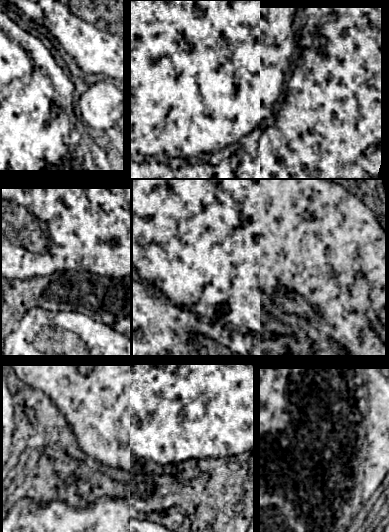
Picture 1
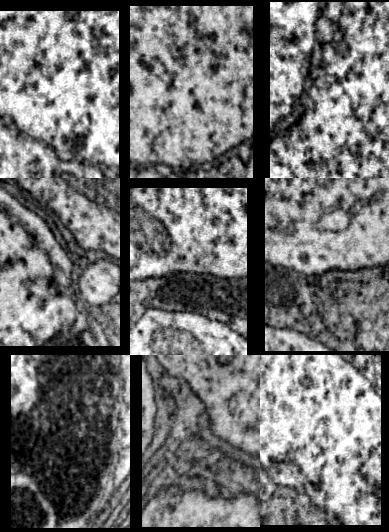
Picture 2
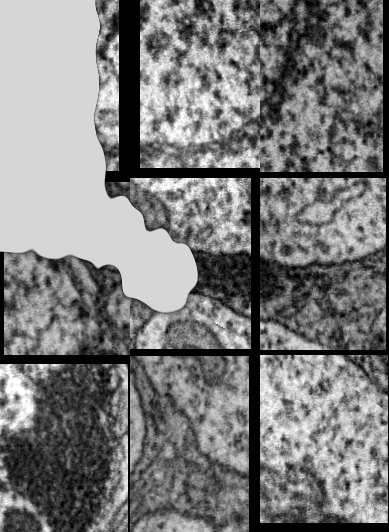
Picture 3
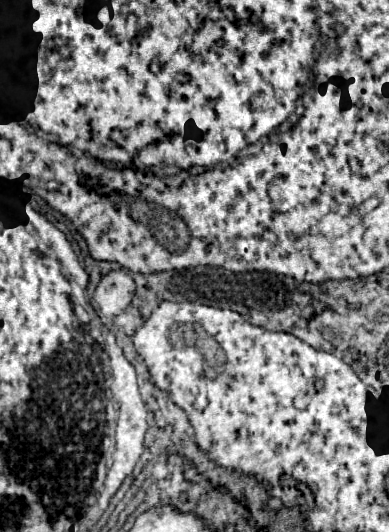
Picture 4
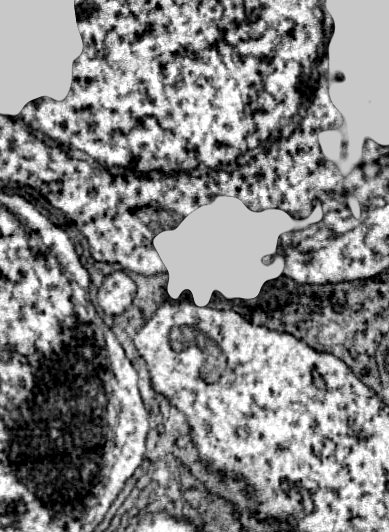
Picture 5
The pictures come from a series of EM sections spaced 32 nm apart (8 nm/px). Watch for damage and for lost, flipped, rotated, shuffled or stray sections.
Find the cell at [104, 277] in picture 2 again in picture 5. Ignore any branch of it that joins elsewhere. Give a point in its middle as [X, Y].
[119, 291]

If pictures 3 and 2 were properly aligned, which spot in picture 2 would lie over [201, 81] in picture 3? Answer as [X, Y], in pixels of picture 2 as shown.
[195, 103]

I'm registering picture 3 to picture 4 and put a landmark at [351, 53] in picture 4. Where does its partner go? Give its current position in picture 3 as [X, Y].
[334, 39]

